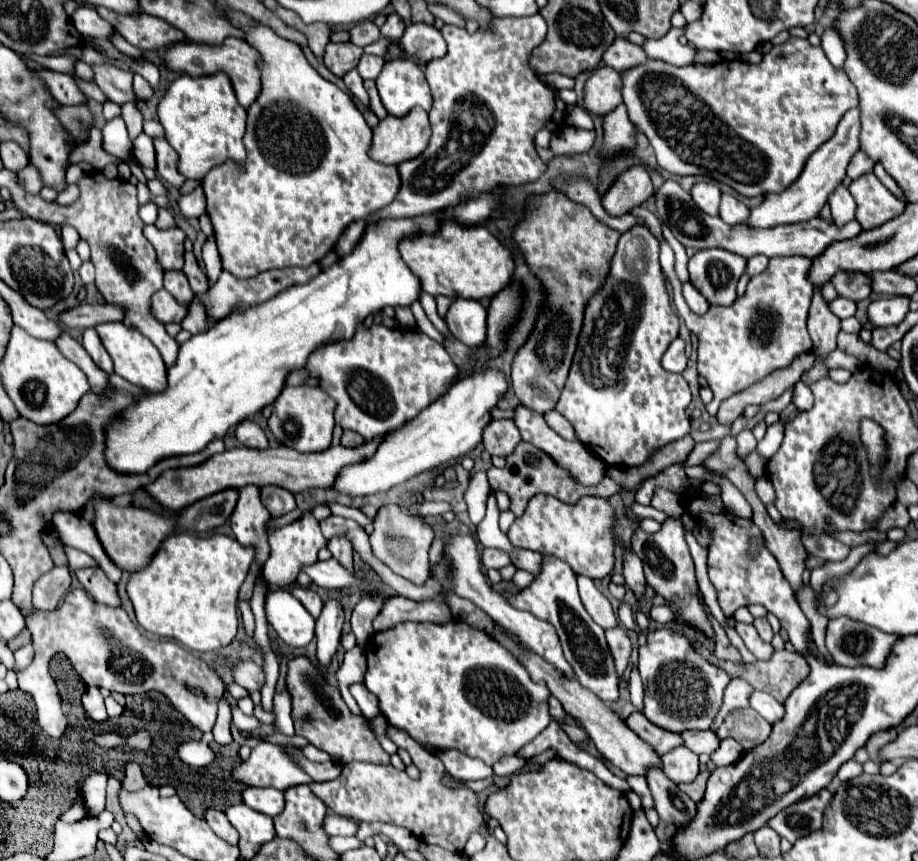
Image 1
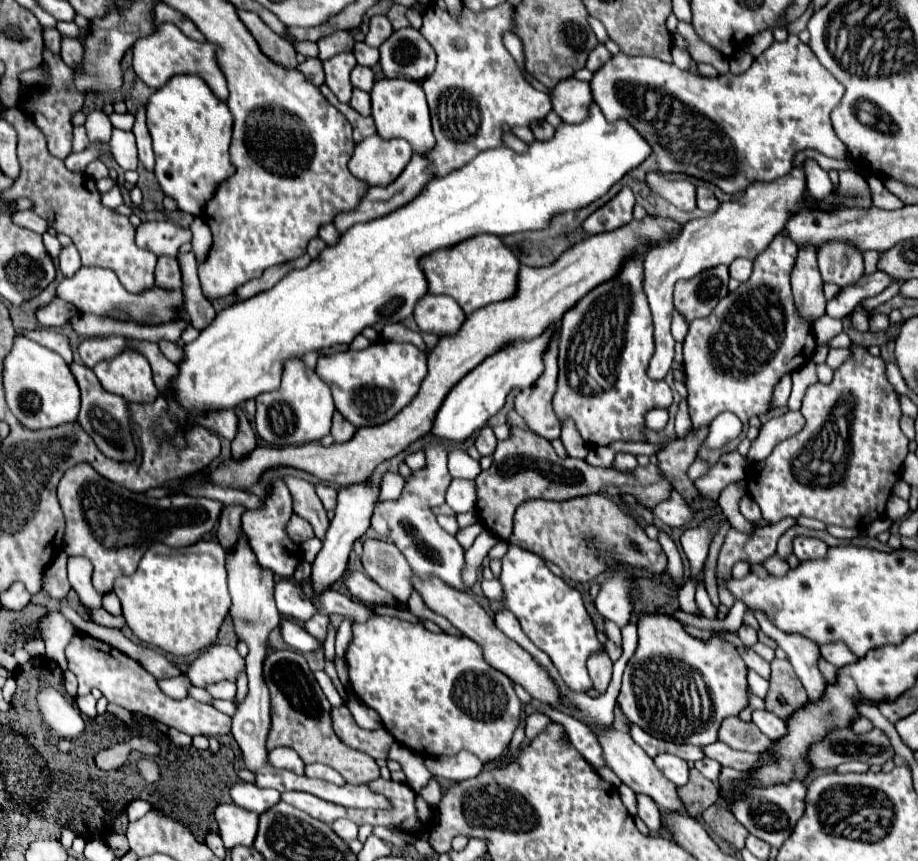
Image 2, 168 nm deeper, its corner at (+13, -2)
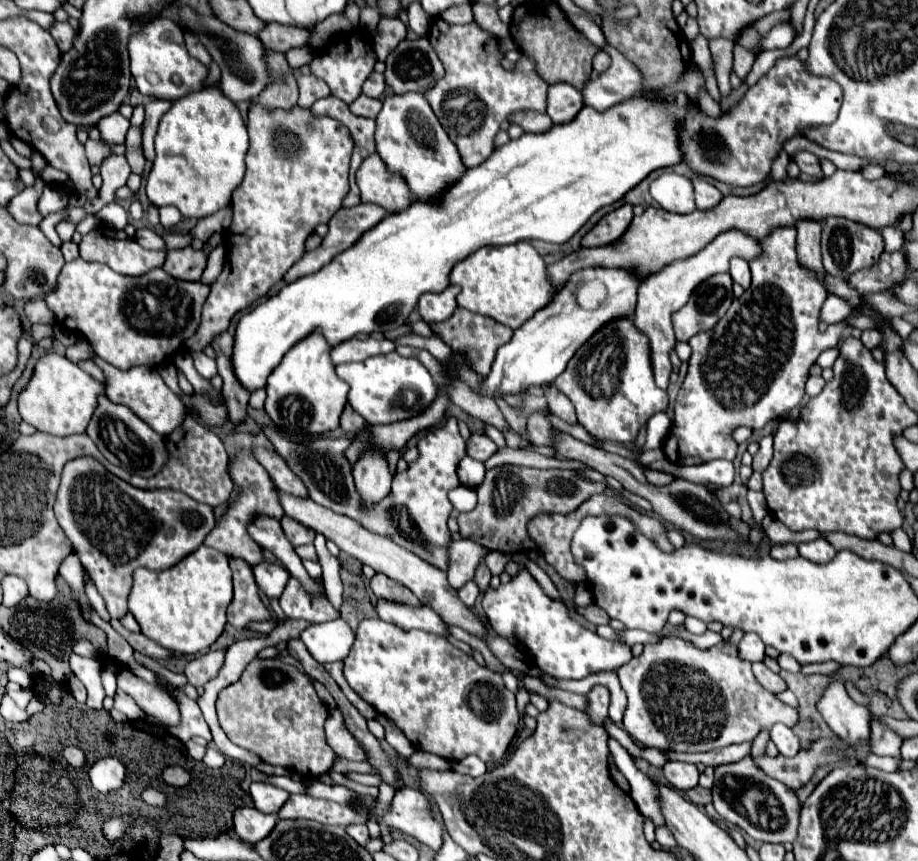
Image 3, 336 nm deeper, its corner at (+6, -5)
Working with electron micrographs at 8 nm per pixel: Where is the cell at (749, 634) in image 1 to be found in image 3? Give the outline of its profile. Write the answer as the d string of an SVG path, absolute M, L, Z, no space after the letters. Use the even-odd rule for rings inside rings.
M755 663L755 665L753 665L753 675L755 675L755 679L759 681L759 685L761 685L763 689L771 691L771 693L781 693L781 691L787 689L785 681L783 681L779 675L775 675L773 671L769 671L763 663Z

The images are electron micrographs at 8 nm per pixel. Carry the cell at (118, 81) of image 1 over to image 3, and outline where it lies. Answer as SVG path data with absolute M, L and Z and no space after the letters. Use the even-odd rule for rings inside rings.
M53 21L49 33L51 33L51 37L57 41L61 53L65 53L65 51L71 49L71 41L73 41L73 37L75 37L75 29L73 29L67 21L65 21L65 23Z

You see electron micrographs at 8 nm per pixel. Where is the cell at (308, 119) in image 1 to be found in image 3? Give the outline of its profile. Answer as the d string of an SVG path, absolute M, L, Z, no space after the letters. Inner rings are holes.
M253 101L247 129L251 141L245 159L247 173L233 193L233 223L223 233L227 259L223 273L211 285L201 327L185 343L191 353L211 345L217 335L227 331L235 313L267 295L283 279L287 269L303 257L305 239L319 223L329 223L349 191L353 143L347 127L335 123L335 119L315 119L311 123L309 109L293 107L293 111L267 113Z

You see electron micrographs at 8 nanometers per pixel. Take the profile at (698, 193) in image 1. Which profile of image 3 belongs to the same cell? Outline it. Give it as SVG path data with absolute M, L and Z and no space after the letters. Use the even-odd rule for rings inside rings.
M663 173L651 183L651 197L671 213L691 213L695 209L691 181L677 173Z

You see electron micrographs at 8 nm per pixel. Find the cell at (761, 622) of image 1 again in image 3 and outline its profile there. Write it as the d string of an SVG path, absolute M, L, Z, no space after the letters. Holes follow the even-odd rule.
M757 633L745 635L737 647L739 647L739 657L745 659L745 661L749 661L749 663L763 661L763 657L765 657L765 645L759 639Z

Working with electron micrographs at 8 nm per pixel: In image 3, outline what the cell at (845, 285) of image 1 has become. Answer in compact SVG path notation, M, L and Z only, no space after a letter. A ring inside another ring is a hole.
M827 217L821 221L821 225L823 225L823 233L821 233L823 267L829 275L849 279L851 273L875 265L879 255L883 253L883 237L873 227L853 223L849 219L841 219L841 217Z

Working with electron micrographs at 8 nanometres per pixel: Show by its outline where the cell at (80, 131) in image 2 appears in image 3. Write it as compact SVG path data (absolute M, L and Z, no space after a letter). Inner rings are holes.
M87 141L84 145L85 151L87 151L87 159L91 165L101 165L105 157L111 155L111 147L103 145L101 141Z

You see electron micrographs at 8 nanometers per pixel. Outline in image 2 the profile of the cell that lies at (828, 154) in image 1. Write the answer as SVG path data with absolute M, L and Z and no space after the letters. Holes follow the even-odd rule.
M804 166L792 168L786 176L776 178L768 184L752 184L746 188L742 198L724 202L718 212L690 220L680 236L662 248L652 248L646 252L644 260L644 292L648 296L648 304L654 318L654 342L656 352L648 364L648 376L654 380L662 380L672 368L674 358L674 338L670 334L672 320L672 292L678 280L688 280L696 276L696 272L712 268L716 264L732 264L732 260L744 256L754 260L772 238L784 228L784 224L798 212L800 204L806 198L806 172Z

